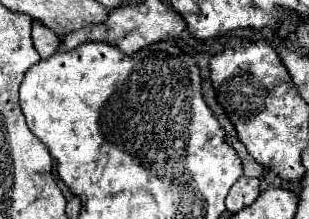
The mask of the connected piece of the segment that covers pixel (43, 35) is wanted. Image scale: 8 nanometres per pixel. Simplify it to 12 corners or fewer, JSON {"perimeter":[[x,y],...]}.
{"perimeter":[[34,20],[32,38],[41,59],[56,52],[56,34]]}

